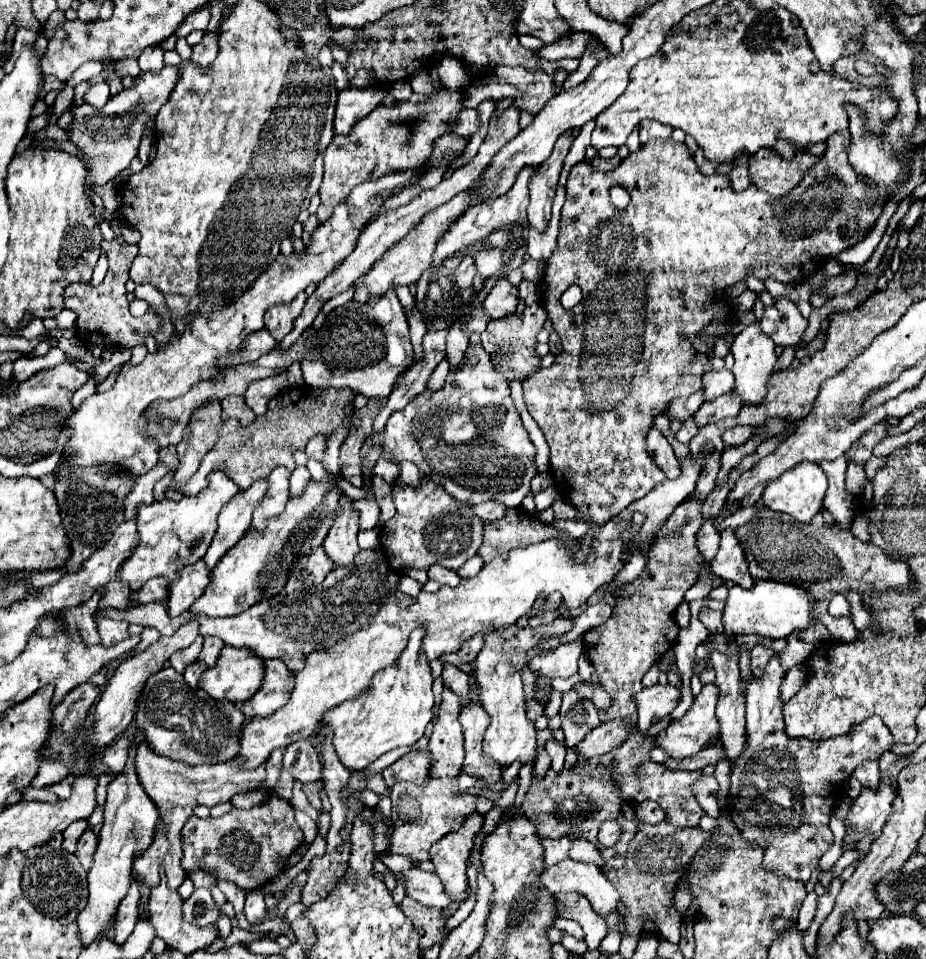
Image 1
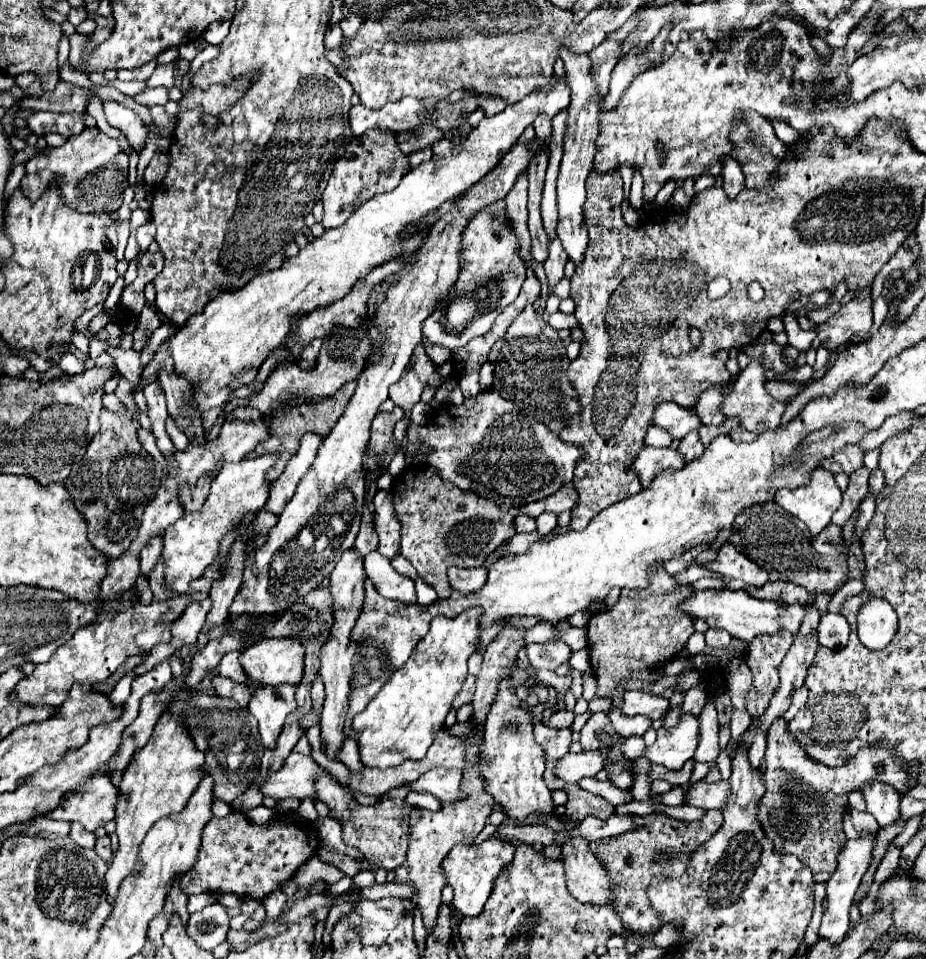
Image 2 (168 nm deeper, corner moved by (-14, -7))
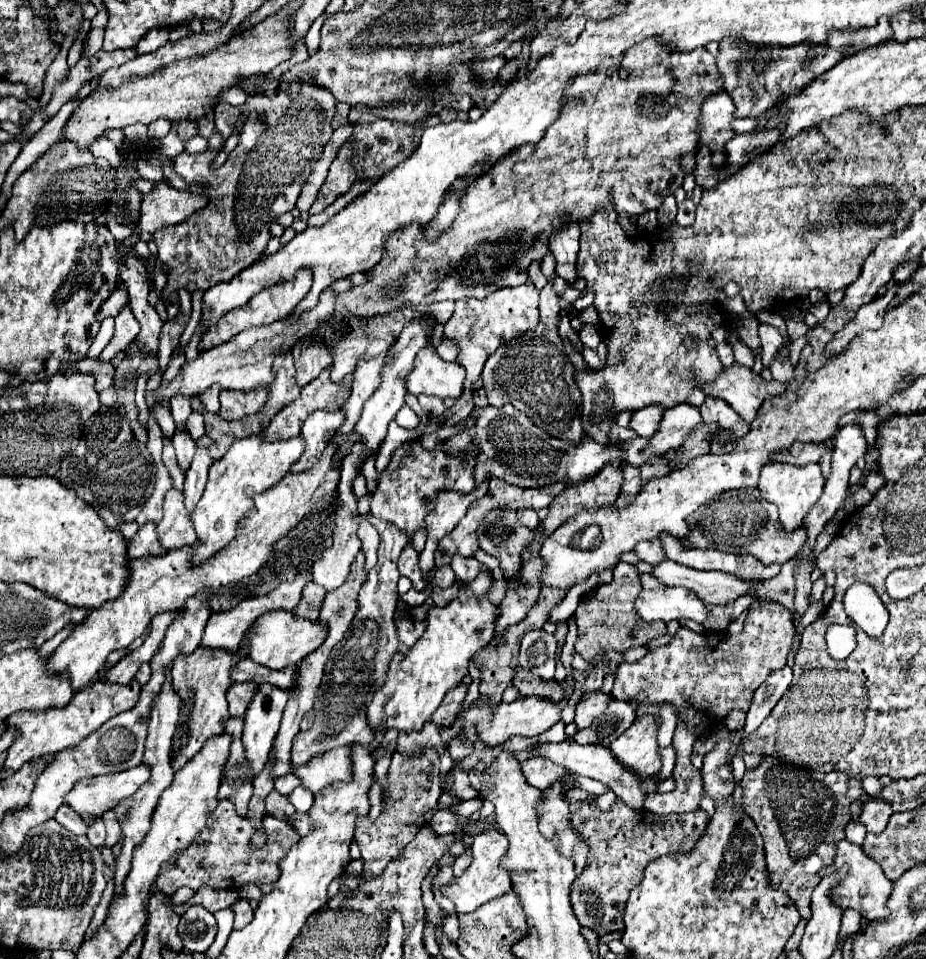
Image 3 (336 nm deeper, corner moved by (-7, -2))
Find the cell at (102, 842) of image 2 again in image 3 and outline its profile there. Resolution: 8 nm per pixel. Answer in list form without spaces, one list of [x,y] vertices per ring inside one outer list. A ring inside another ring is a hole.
[[[95,818],[95,824],[89,826],[87,830],[87,838],[95,848],[101,848],[105,844],[105,824],[101,818]]]

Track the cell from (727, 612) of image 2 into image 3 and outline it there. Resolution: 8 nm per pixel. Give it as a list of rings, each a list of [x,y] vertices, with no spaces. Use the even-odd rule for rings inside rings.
[[[663,588],[663,590],[641,590],[637,598],[637,614],[651,620],[695,620],[705,622],[711,612],[707,604],[687,588]]]

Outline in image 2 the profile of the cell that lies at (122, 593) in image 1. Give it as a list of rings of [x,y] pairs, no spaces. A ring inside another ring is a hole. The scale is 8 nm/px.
[[[162,533],[162,535],[154,535],[154,537],[144,545],[144,549],[140,551],[140,553],[142,553],[140,569],[142,569],[142,573],[146,573],[146,575],[148,575],[148,571],[152,569],[152,563],[156,563],[156,561],[160,559],[160,551],[162,551],[162,537],[164,537],[164,533]]]

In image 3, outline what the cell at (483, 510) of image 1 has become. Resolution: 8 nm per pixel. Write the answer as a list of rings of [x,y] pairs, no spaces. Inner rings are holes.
[[[521,510],[521,512],[517,512],[517,518],[531,530],[535,530],[539,526],[539,516],[535,510]]]

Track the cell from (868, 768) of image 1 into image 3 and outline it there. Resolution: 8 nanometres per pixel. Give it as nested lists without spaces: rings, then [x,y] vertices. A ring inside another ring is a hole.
[[[869,798],[865,804],[863,804],[863,810],[861,810],[861,816],[859,820],[867,826],[869,832],[873,834],[879,834],[885,830],[887,822],[889,822],[889,816],[893,814],[891,810],[891,804],[881,800],[881,798]]]

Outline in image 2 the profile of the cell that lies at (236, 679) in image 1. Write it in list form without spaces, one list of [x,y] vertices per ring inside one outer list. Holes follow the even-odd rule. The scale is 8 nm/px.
[[[262,639],[260,643],[254,643],[252,647],[244,649],[240,655],[240,663],[246,671],[246,675],[254,683],[262,683],[264,687],[276,687],[282,683],[298,685],[304,673],[304,645],[300,639]]]

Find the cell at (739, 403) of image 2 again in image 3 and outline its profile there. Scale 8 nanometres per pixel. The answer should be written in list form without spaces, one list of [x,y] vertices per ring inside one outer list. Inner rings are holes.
[[[705,400],[699,406],[699,410],[703,416],[703,422],[707,422],[707,424],[717,422],[719,428],[731,430],[733,434],[737,432],[739,424],[741,424],[741,416],[725,400]]]

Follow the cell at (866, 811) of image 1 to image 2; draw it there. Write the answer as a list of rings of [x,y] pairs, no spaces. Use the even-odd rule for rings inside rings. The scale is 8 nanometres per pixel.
[[[866,835],[860,839],[850,839],[844,847],[844,851],[838,857],[838,867],[832,875],[832,879],[826,883],[826,909],[822,915],[822,925],[818,929],[818,937],[826,939],[828,943],[840,943],[840,939],[844,939],[844,935],[848,933],[848,913],[850,913],[850,905],[852,905],[852,897],[860,885],[862,875],[866,873],[870,859],[872,859],[872,847],[876,843],[876,835]]]

